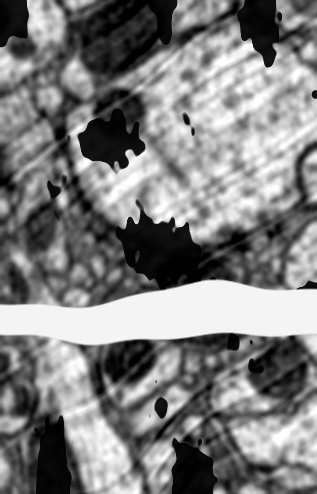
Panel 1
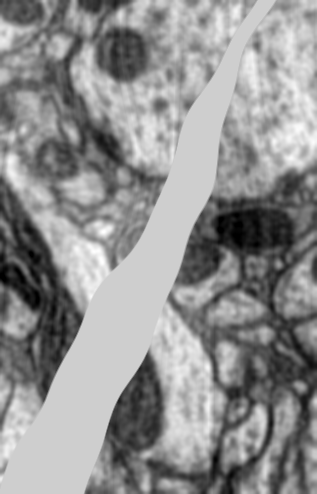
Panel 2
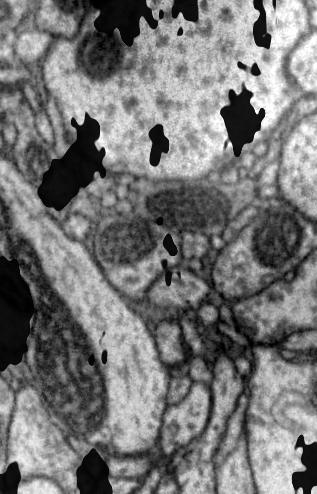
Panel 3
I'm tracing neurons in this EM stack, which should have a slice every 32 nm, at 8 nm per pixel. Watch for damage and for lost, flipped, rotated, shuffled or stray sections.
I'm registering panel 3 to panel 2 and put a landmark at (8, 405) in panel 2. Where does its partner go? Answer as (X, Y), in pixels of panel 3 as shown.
(12, 418)

